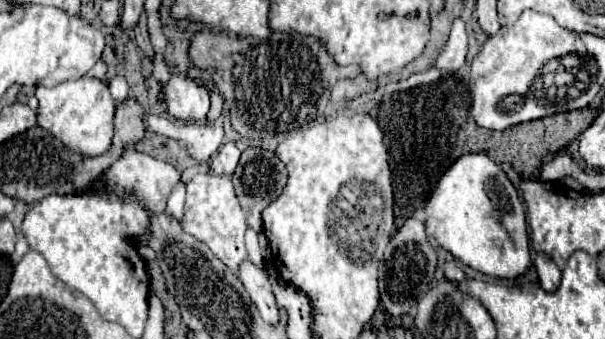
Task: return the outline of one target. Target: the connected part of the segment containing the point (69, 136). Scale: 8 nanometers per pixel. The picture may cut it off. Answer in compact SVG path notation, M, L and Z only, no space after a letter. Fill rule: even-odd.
M82 76L78 80L66 80L54 88L38 86L36 98L38 98L38 108L36 108L38 126L46 128L68 148L88 156L100 156L110 148L114 136L116 102L110 96L106 80Z

